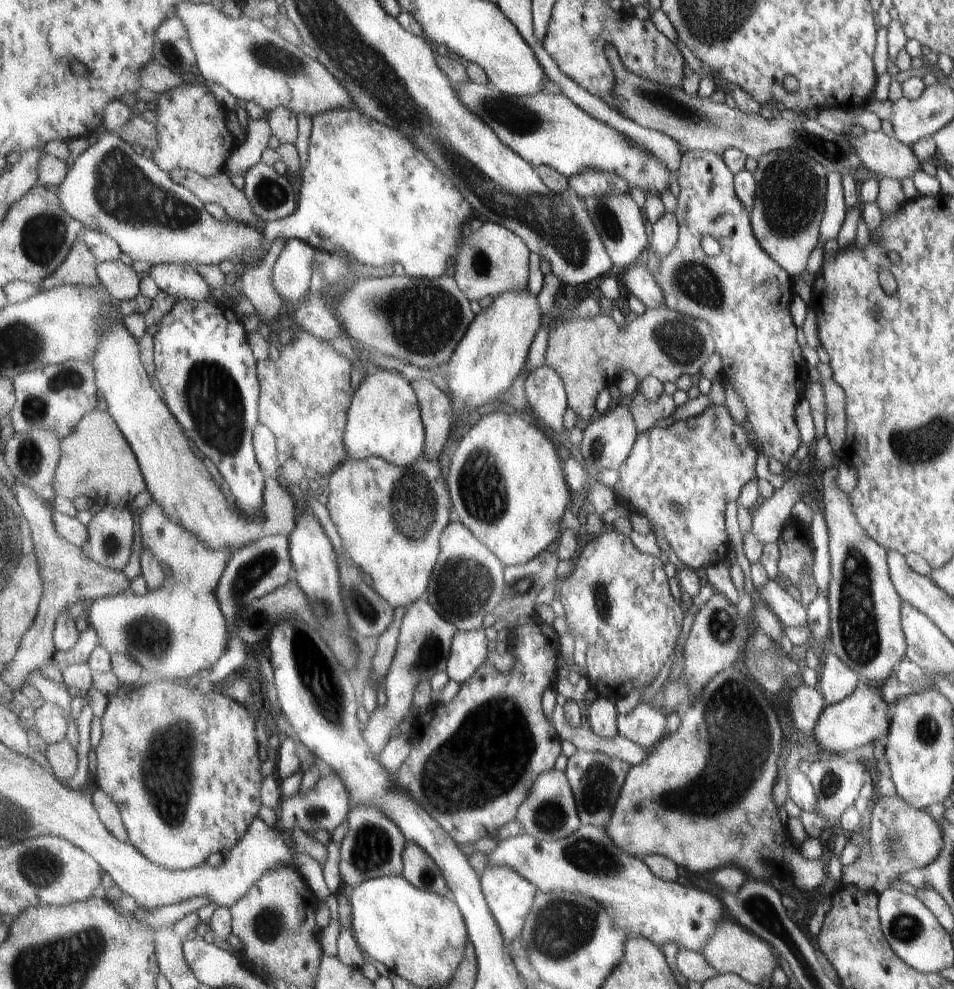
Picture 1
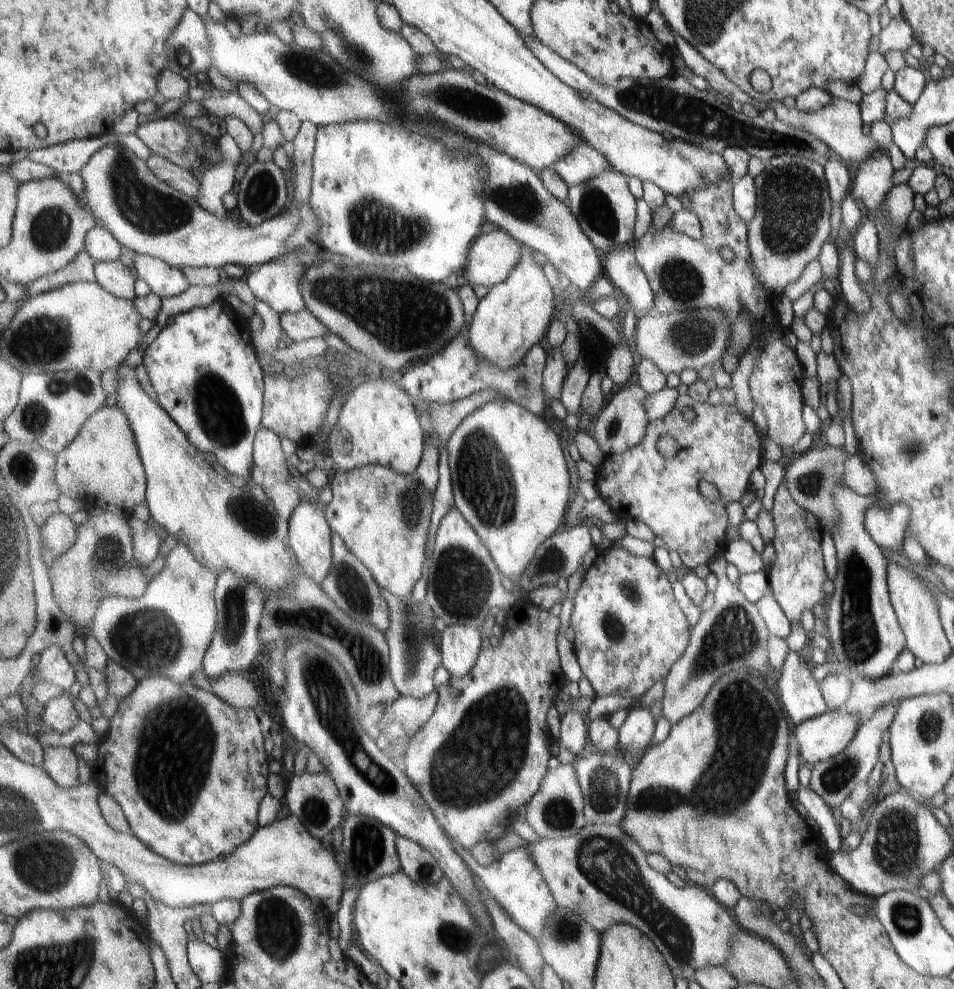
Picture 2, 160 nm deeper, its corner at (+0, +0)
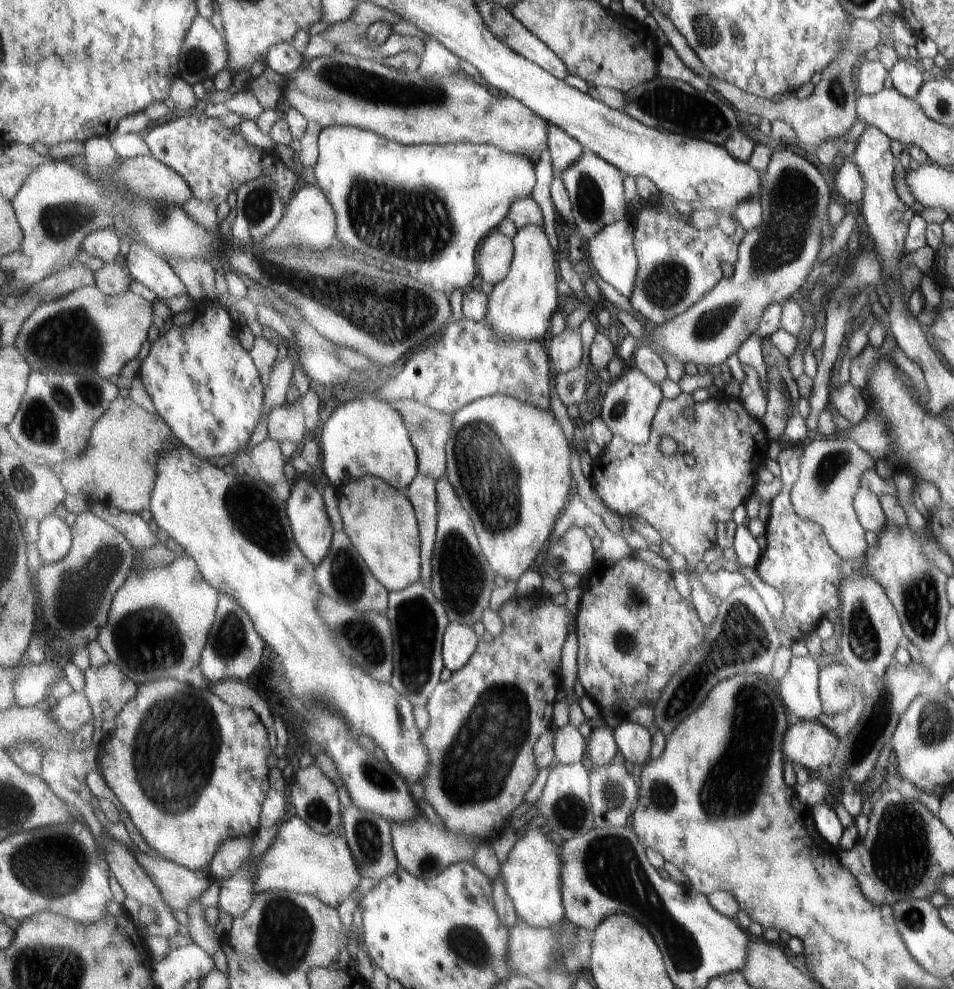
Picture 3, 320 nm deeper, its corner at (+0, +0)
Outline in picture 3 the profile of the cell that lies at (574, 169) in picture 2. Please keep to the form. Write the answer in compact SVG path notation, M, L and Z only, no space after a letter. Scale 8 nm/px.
M548 124L548 132L548 150L551 154L551 166L553 167L554 174L563 174L564 171L568 170L587 150L585 150L575 138L572 138L568 133L565 133L563 128L560 128L555 124Z

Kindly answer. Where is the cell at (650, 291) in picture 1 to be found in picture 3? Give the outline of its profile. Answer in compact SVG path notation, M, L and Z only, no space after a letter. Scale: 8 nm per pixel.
M622 219L607 225L593 239L584 243L597 274L629 300L636 289L636 281L640 269L640 261L634 244L635 232L635 223Z

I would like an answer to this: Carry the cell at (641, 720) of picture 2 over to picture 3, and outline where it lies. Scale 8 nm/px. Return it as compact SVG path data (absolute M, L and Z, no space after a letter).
M623 720L614 730L616 744L626 763L643 768L651 758L651 734L637 722Z

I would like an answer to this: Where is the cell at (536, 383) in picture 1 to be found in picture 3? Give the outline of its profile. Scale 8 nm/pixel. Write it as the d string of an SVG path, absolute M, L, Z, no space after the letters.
M565 330L553 336L547 350L556 374L569 373L579 368L584 358L582 333L577 330Z

